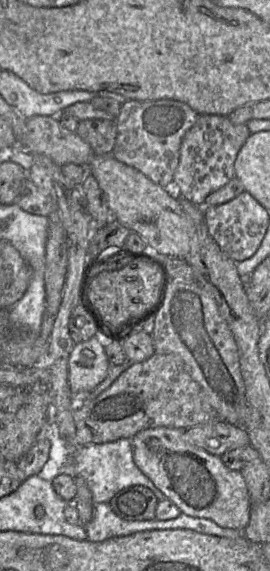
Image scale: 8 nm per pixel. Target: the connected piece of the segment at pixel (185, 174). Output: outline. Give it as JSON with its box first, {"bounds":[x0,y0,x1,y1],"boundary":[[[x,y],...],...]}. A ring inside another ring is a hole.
{"bounds":[173,114,250,207],"boundary":[[[200,114],[181,142],[179,163],[173,178],[176,195],[203,207],[210,193],[235,177],[234,162],[250,134],[247,124],[233,124],[227,116]]]}

